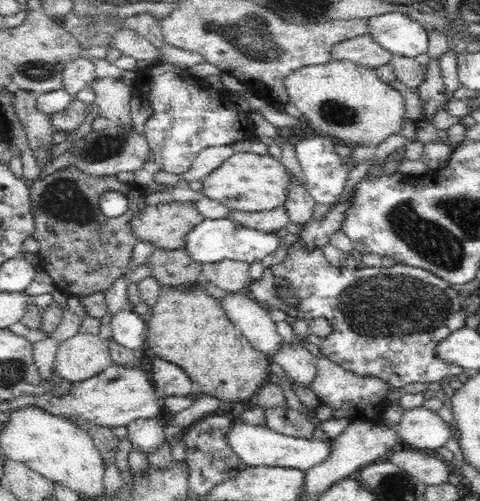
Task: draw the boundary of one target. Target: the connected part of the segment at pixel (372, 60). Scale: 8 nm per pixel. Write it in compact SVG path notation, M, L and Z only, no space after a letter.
M358 35L332 47L331 60L348 60L361 67L376 69L389 63L393 54L382 48L370 35Z

